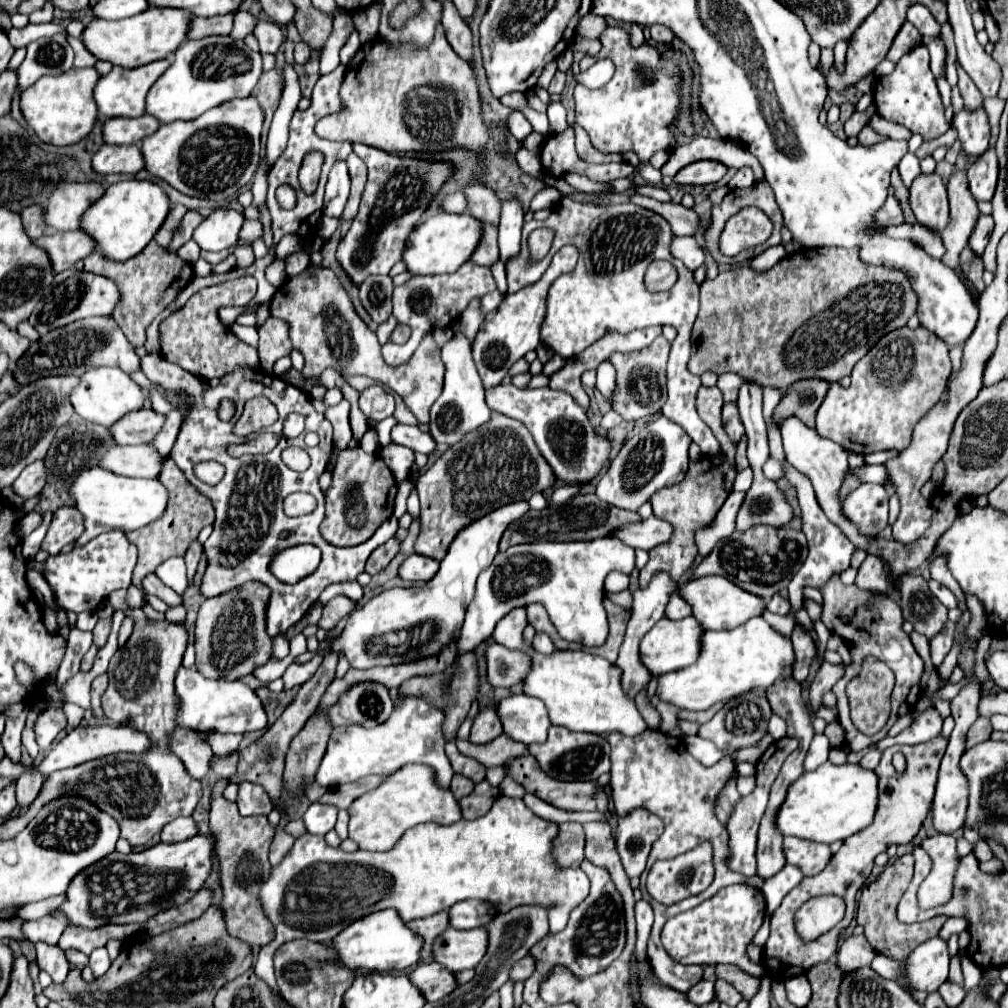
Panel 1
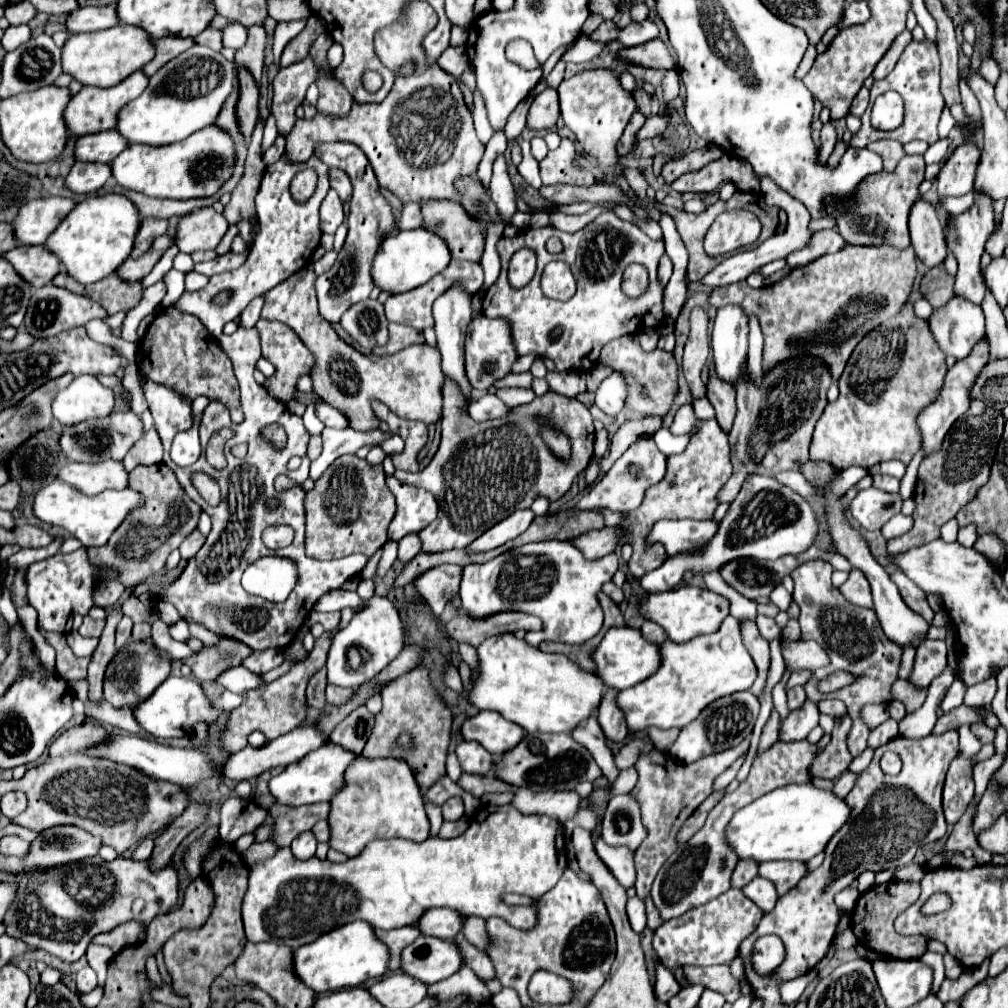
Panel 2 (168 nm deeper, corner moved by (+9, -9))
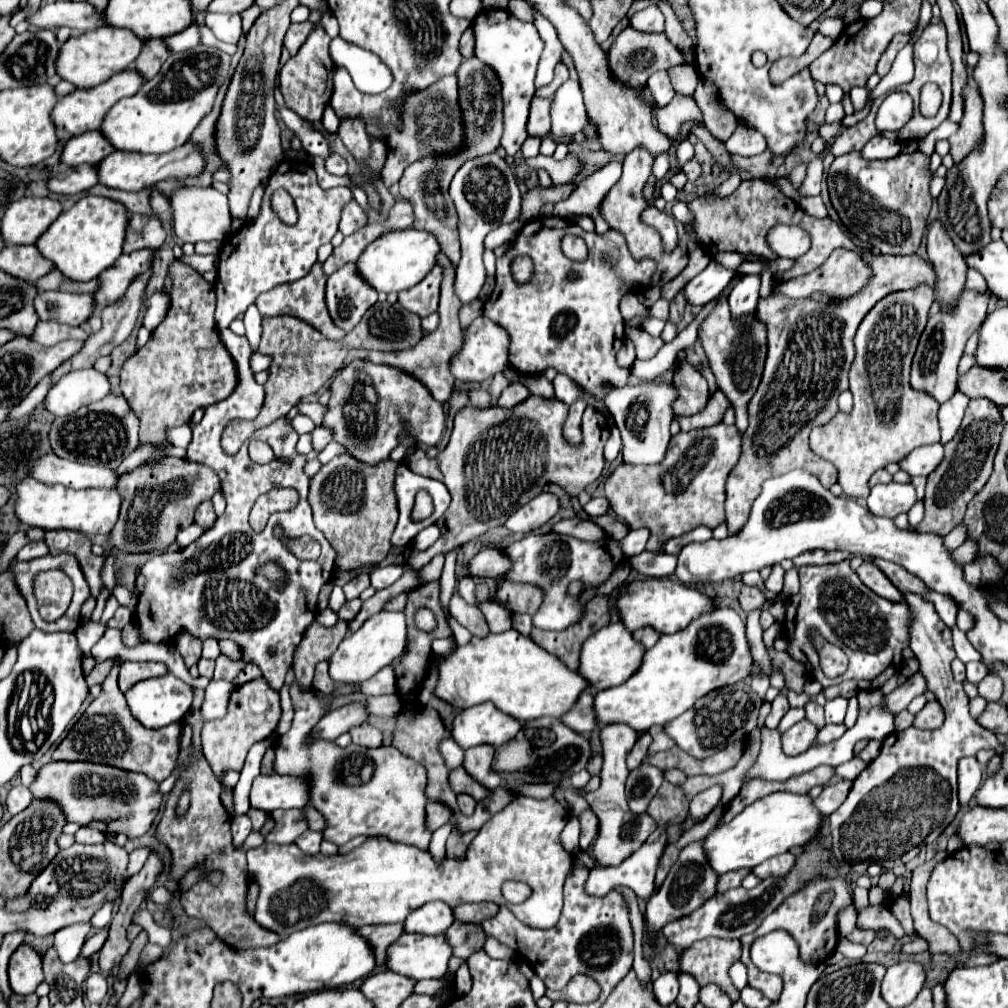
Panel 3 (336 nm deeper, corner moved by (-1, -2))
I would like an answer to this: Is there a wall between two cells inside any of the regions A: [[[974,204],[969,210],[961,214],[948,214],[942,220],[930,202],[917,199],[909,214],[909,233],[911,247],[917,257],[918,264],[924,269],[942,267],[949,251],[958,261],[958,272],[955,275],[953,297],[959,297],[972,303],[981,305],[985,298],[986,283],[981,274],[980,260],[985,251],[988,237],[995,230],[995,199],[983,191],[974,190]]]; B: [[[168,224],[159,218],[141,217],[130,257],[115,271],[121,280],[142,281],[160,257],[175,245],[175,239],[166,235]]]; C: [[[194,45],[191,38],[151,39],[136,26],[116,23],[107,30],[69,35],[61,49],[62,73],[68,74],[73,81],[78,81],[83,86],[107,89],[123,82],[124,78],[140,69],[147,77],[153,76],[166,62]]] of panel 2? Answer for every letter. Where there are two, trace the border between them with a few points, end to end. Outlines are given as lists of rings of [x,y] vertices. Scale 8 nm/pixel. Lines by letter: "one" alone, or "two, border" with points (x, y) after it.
A: two, border (944, 220), (943, 234), (948, 251)
B: two, border (165, 233), (161, 233), (144, 253), (134, 258), (130, 257)
C: two, border (151, 39), (153, 54), (141, 68)

